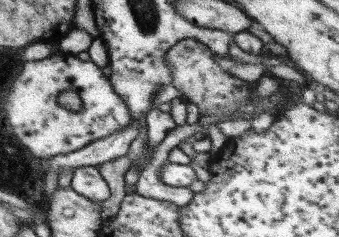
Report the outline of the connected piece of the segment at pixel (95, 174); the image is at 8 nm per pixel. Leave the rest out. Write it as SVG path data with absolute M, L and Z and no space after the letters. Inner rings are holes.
M78 167L73 171L73 179L71 180L71 189L91 199L92 202L103 202L110 198L111 190L106 181L101 177L97 167Z

